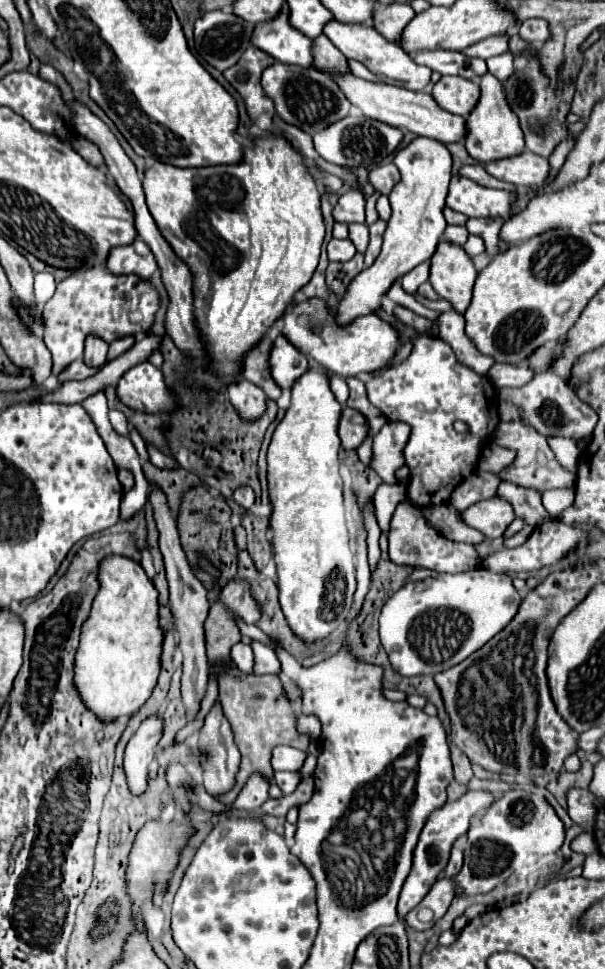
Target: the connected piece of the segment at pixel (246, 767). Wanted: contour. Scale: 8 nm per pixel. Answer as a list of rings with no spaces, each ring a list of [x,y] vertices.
[[[232,670],[232,672],[222,674],[218,684],[220,684],[222,708],[226,712],[228,722],[232,724],[234,742],[236,742],[240,754],[242,754],[240,770],[236,774],[234,788],[230,792],[222,794],[220,798],[216,798],[222,804],[232,804],[236,800],[240,788],[244,786],[244,782],[248,780],[248,776],[252,772],[262,772],[268,778],[272,776],[270,758],[272,758],[272,750],[278,744],[286,744],[286,746],[306,750],[312,738],[308,734],[298,732],[298,714],[294,712],[292,702],[286,698],[278,674],[254,676],[254,674],[244,674],[240,670]]]

